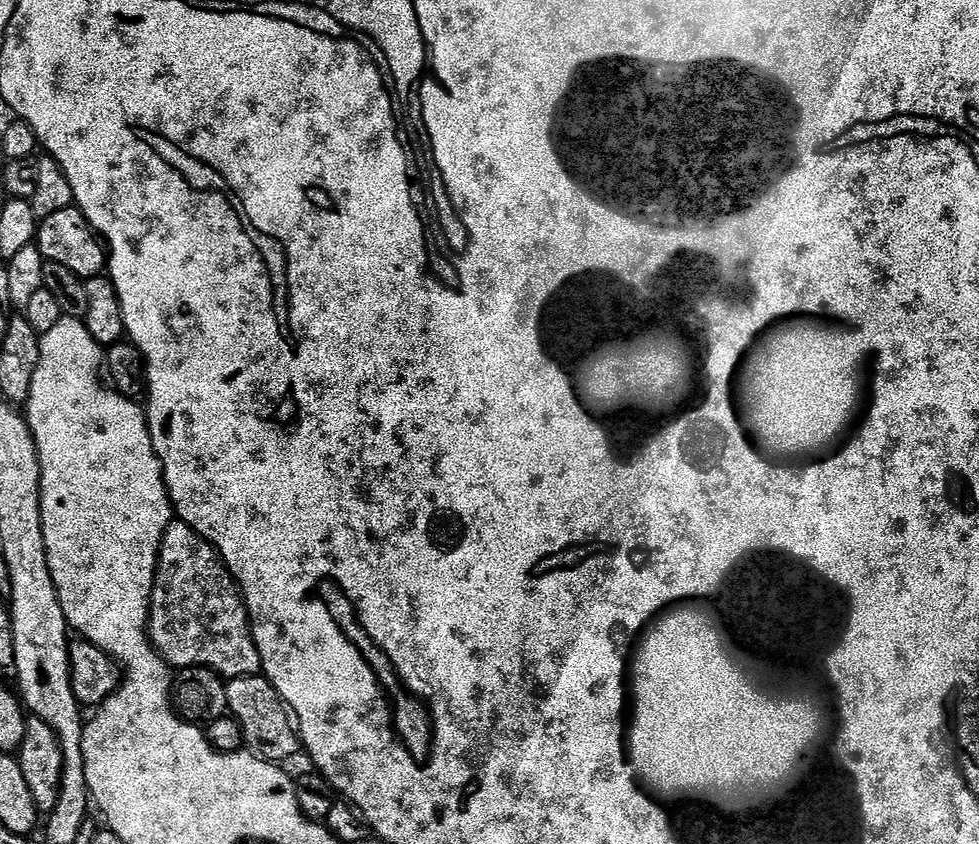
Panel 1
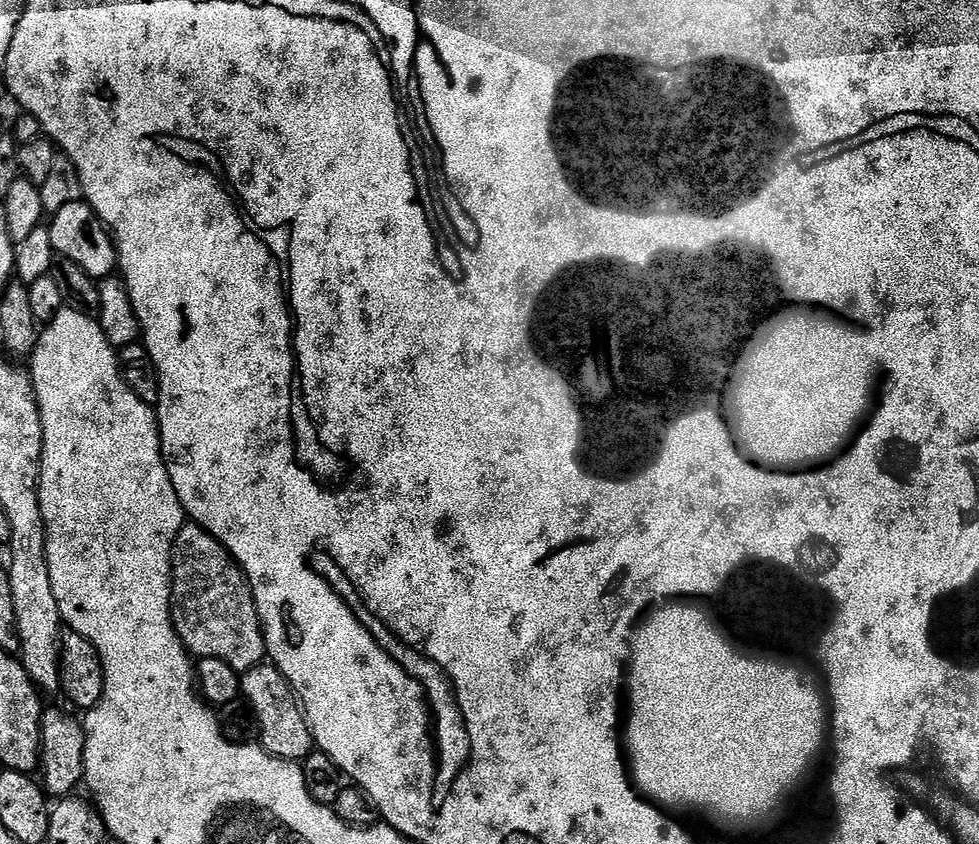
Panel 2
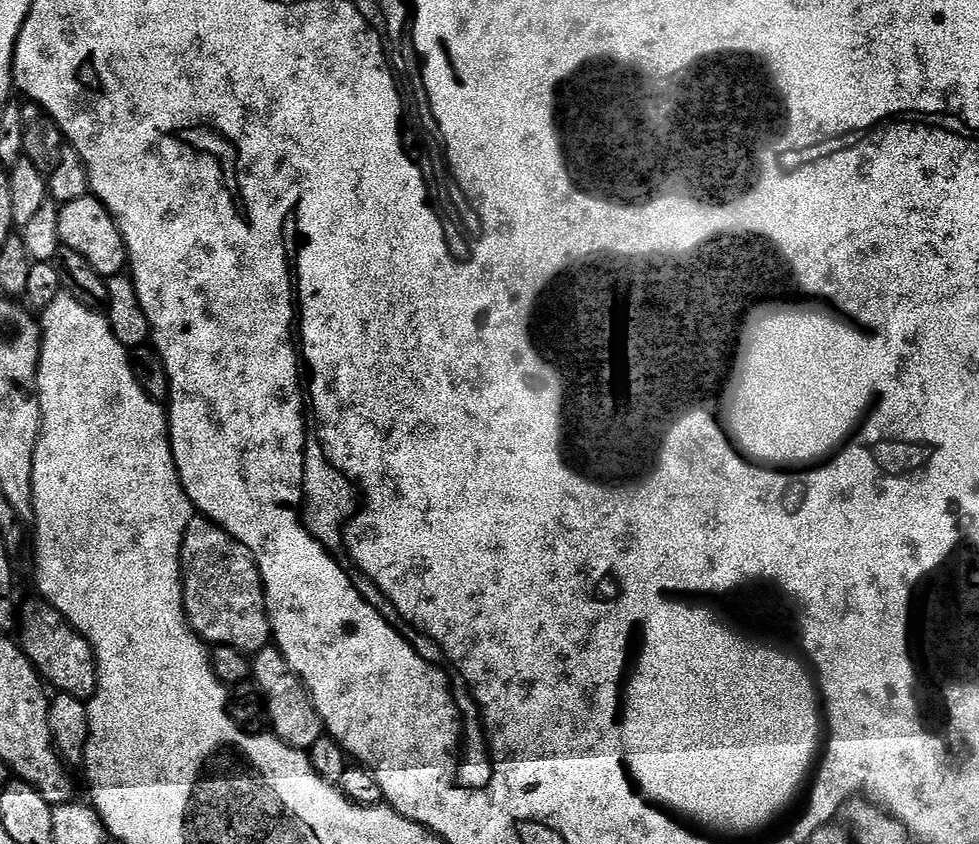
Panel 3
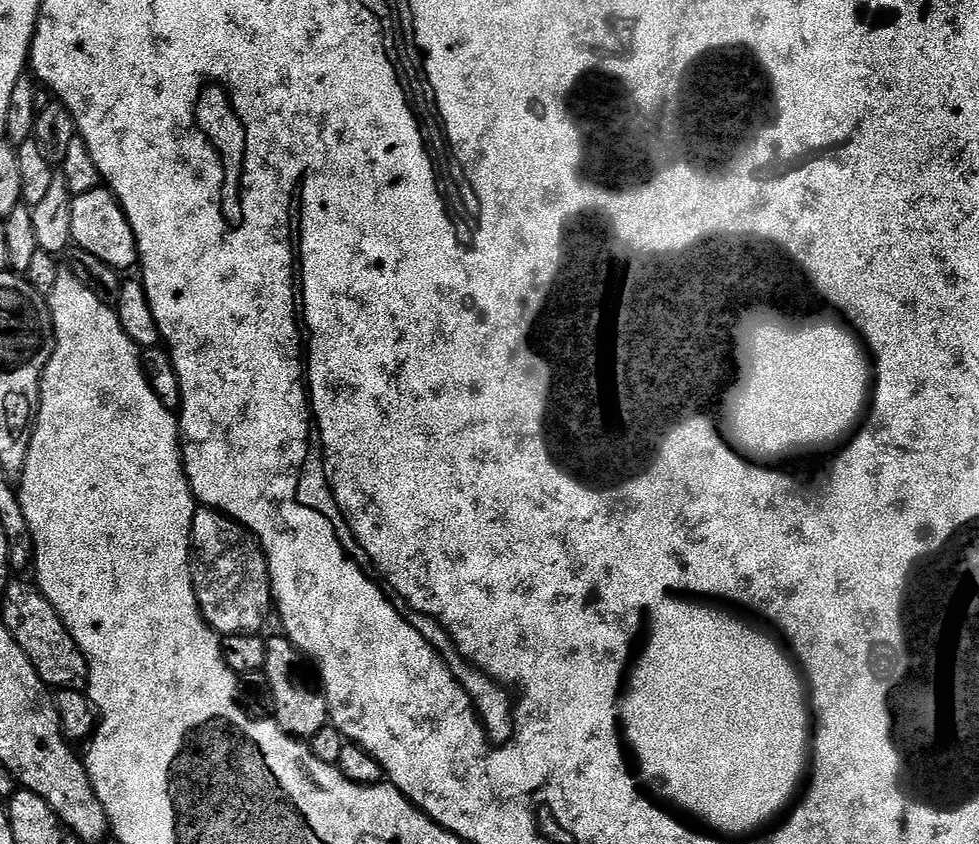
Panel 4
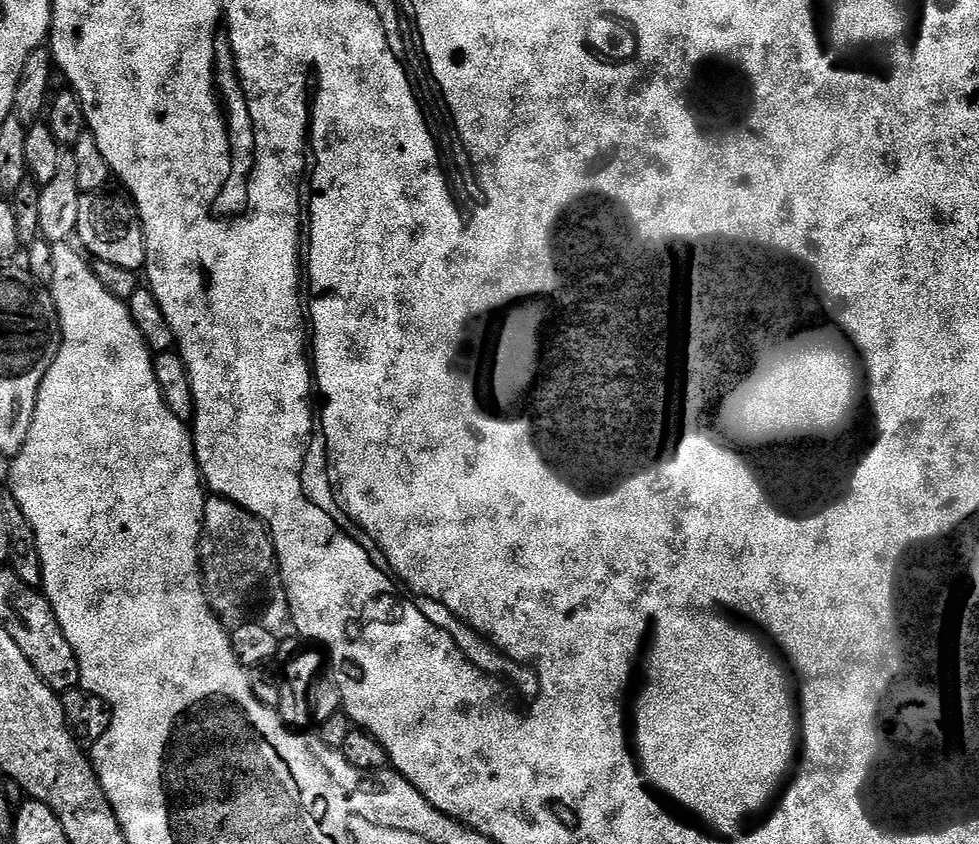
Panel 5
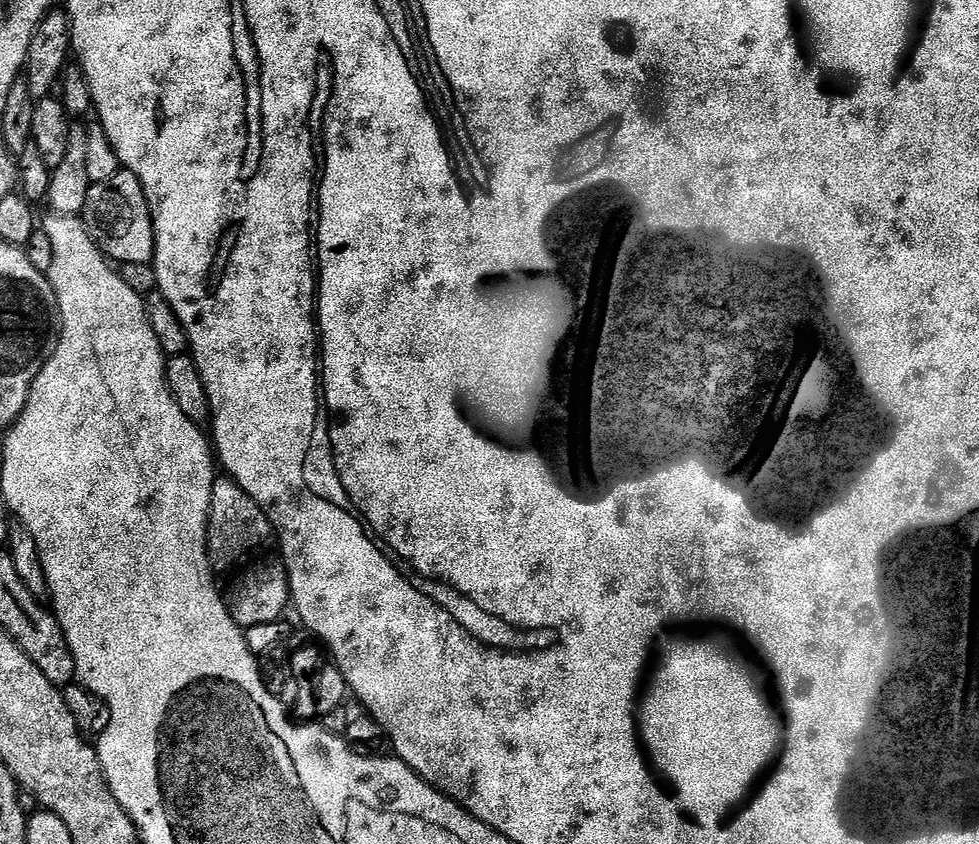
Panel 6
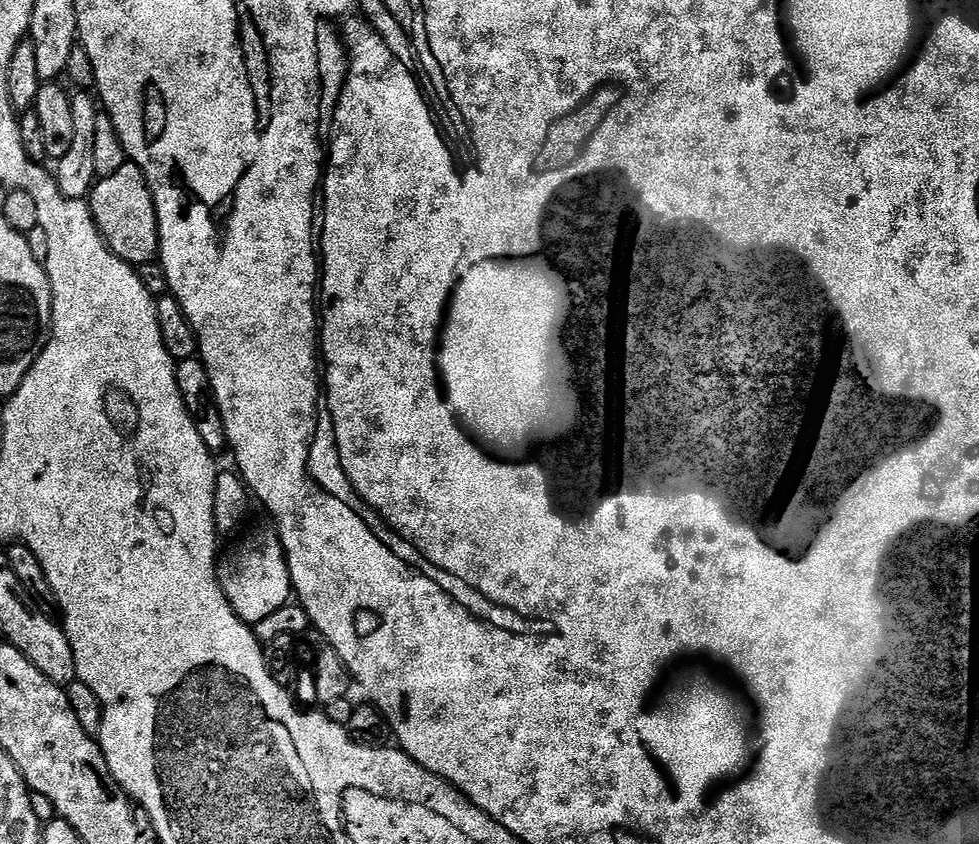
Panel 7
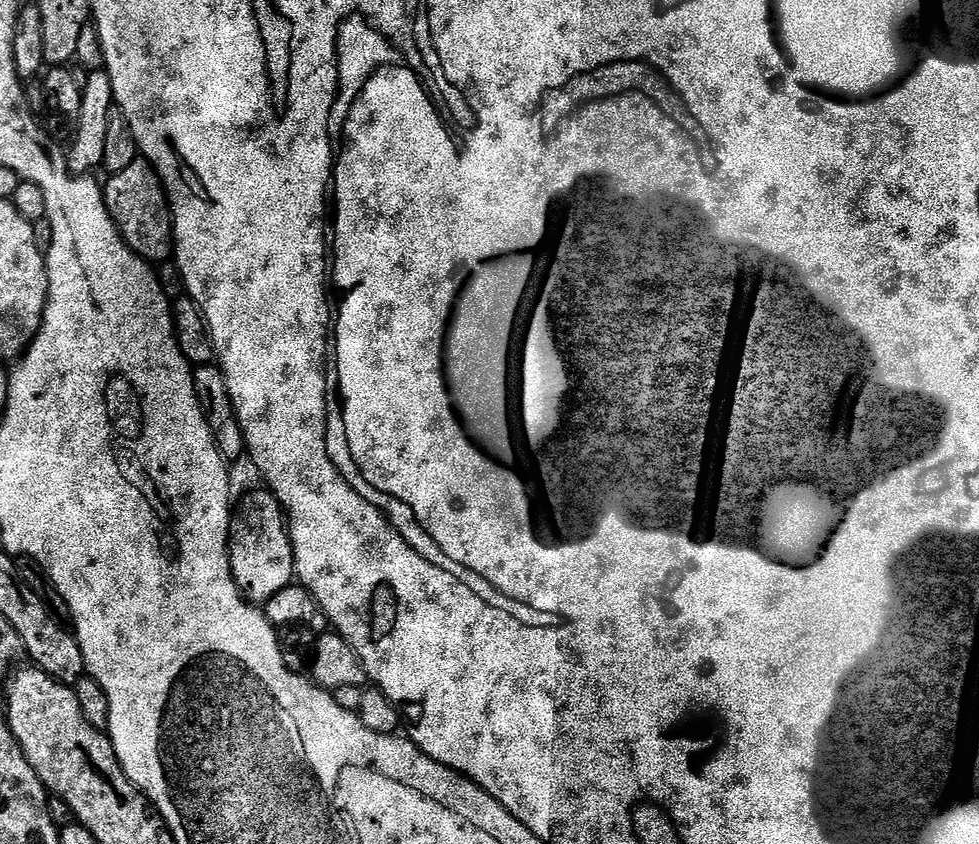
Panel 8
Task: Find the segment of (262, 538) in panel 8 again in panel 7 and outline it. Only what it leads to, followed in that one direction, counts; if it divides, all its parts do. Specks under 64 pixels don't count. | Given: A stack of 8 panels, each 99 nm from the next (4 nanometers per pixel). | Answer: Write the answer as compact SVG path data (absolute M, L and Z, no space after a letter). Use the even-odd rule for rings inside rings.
M272 538L272 540L248 540L245 544L238 545L236 553L225 564L223 561L218 575L220 585L224 588L230 606L236 611L238 618L249 626L262 622L262 618L274 614L274 610L278 610L283 604L289 603L294 596L292 575L288 569L288 560L284 557L284 547L276 538Z

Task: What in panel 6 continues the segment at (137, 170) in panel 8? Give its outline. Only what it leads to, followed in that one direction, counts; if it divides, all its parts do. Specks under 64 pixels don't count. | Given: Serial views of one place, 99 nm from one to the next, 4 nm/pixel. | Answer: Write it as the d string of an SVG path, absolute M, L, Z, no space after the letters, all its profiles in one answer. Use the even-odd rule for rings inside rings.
M121 170L114 174L114 178L106 178L106 182L91 185L86 194L86 206L82 213L82 219L90 238L99 246L100 251L108 257L109 261L115 262L117 265L153 263L156 254L156 235L152 225L152 211L148 208L148 199L144 197L142 186L133 172Z

